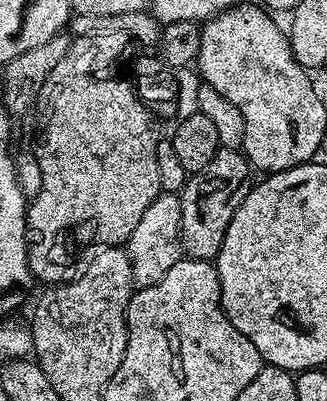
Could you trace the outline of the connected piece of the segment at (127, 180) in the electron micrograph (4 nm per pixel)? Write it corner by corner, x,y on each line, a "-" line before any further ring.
105,33
100,35
81,35
72,42
71,48
65,53
65,57
61,57
61,61
57,61
57,65
53,68
53,73
49,73
52,81
51,84
51,112
48,116
46,142
40,145
40,153
37,156
39,168
41,169
41,189
33,196
30,203
34,206
31,213
31,230
35,239
35,247
32,248
32,263
35,271
39,272
45,279
60,279
60,266
53,265
49,259
49,246
53,243
54,234
61,227
70,226
71,223
82,222
83,219
105,219
105,231
107,233
115,233
115,237
119,237
122,244
126,244
127,239
133,233
133,229
137,229
137,221
141,221
141,216
145,214
145,209
149,209
149,205
153,205
153,201
161,194
159,186
159,178
157,177
157,145
161,138
160,132
155,132
157,120
151,114
141,100
133,86
132,80
129,78
122,79
119,71
115,66
119,63
119,58
127,51
129,40
125,33

